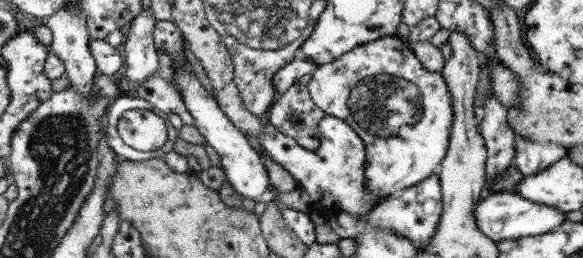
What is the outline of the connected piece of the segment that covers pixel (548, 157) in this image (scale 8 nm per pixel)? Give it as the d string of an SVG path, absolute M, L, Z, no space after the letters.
M515 136L514 165L526 177L548 169L567 155L565 147L555 143L537 142L526 136Z

